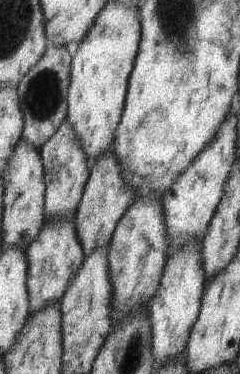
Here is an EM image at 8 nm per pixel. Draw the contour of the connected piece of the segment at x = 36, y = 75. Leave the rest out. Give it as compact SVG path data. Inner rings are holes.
M49 43L43 59L32 68L28 78L19 84L18 96L25 120L23 139L24 142L32 144L38 152L41 152L48 140L52 140L52 136L56 136L67 119L73 51L72 47Z

